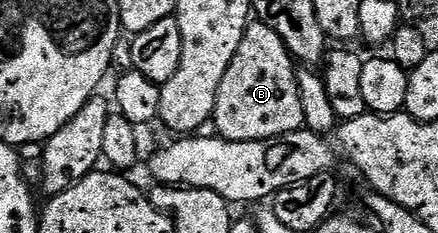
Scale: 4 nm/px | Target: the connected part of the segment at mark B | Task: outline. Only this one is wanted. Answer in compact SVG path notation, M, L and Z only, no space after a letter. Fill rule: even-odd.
M251 22L243 34L243 42L239 42L239 50L235 50L235 58L227 66L227 74L223 74L223 82L219 82L219 94L215 102L211 121L216 135L231 142L255 142L270 140L288 132L300 132L305 128L303 118L303 102L299 94L297 81L298 65L293 55L287 50L283 38L270 24Z

